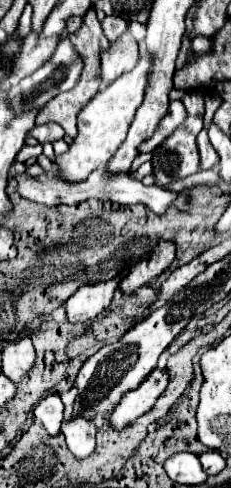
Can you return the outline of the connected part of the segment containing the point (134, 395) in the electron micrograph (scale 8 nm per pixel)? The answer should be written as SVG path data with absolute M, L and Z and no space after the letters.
M156 367L136 389L128 391L126 395L122 395L120 403L116 405L110 421L114 429L126 427L126 423L132 423L138 415L144 415L146 411L150 411L156 403L156 399L164 393L166 385L168 385L168 371Z

